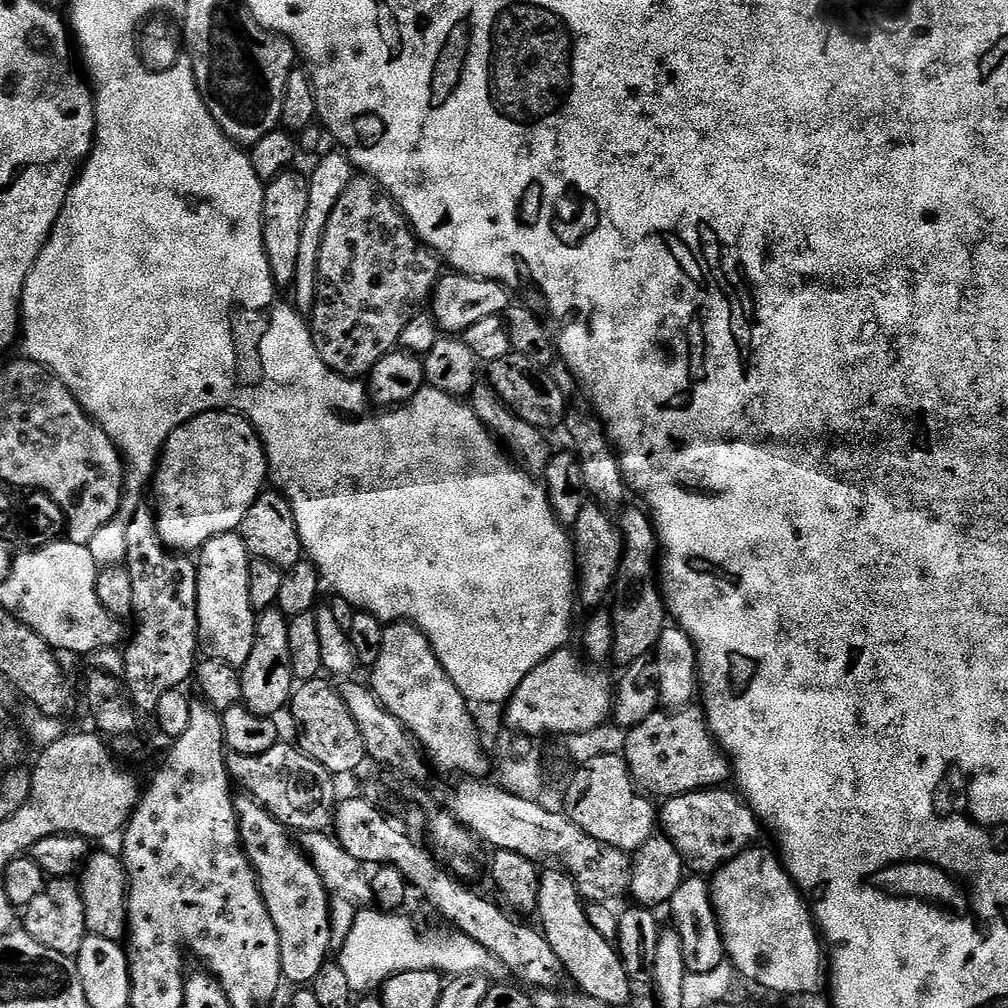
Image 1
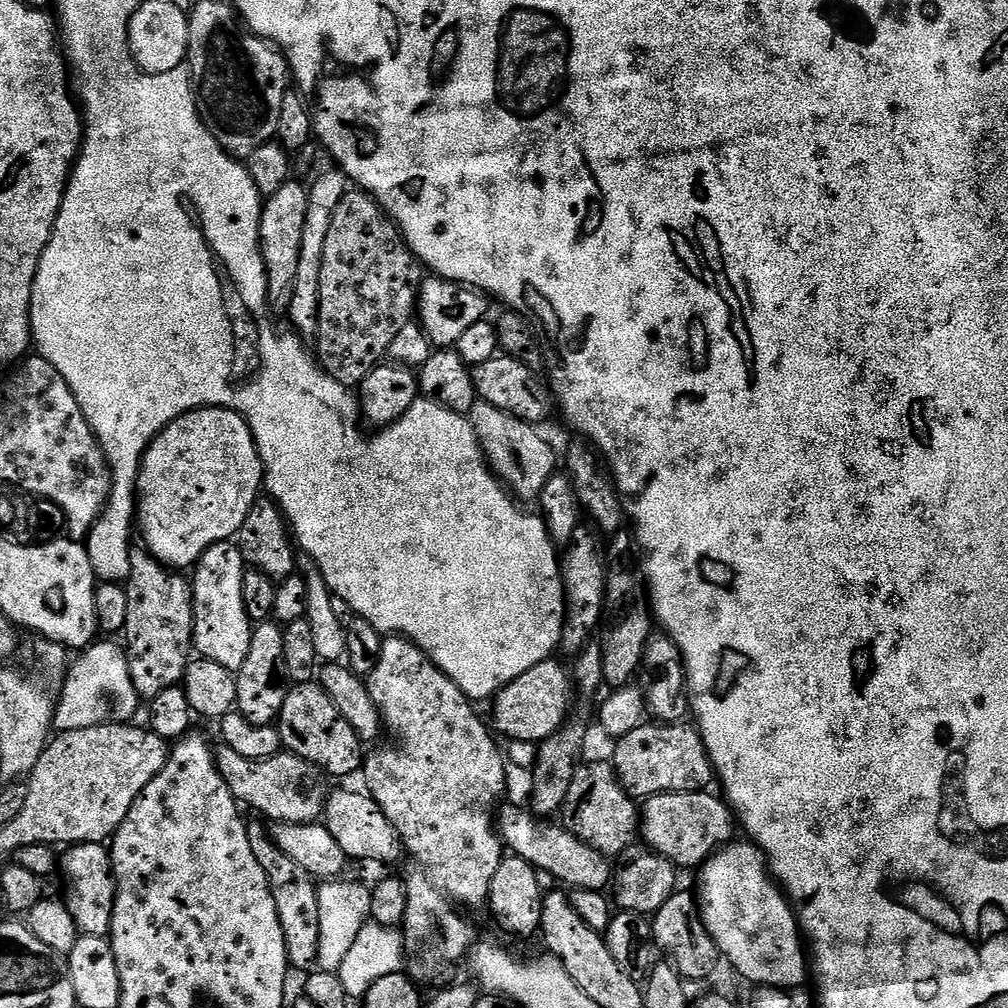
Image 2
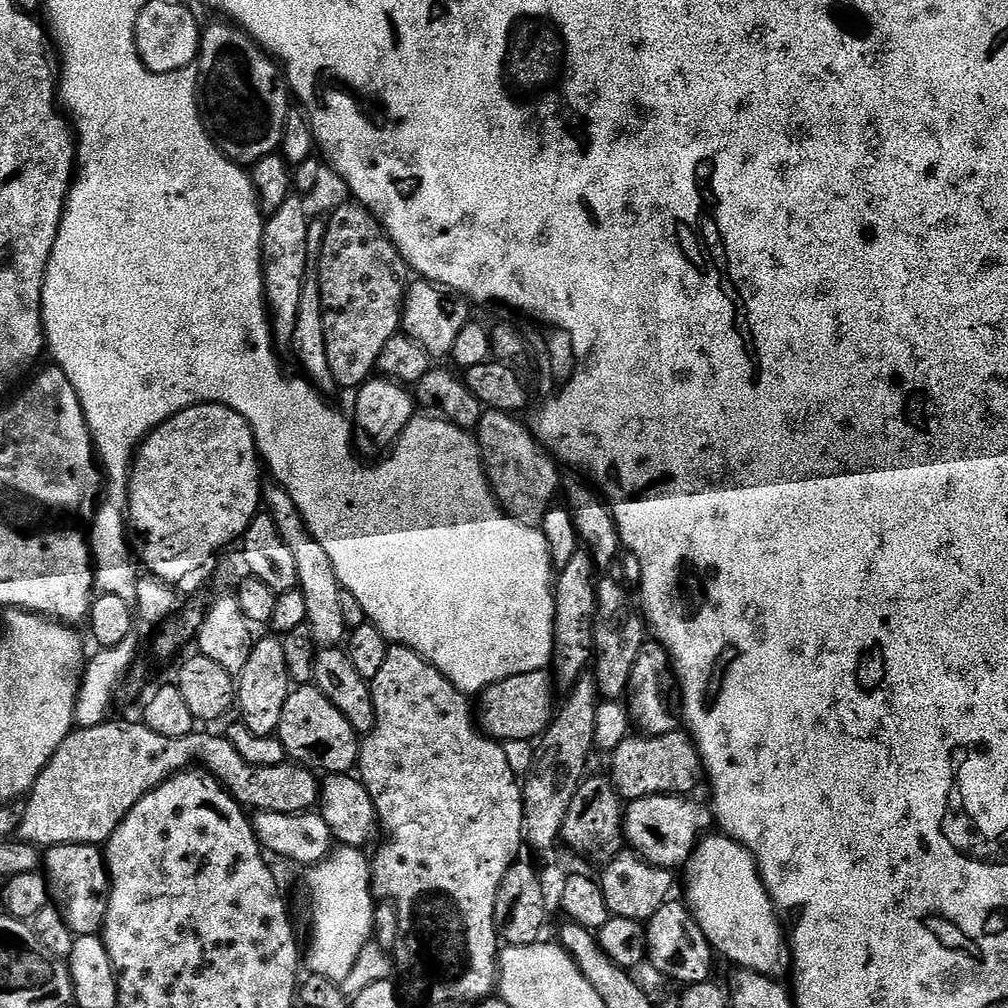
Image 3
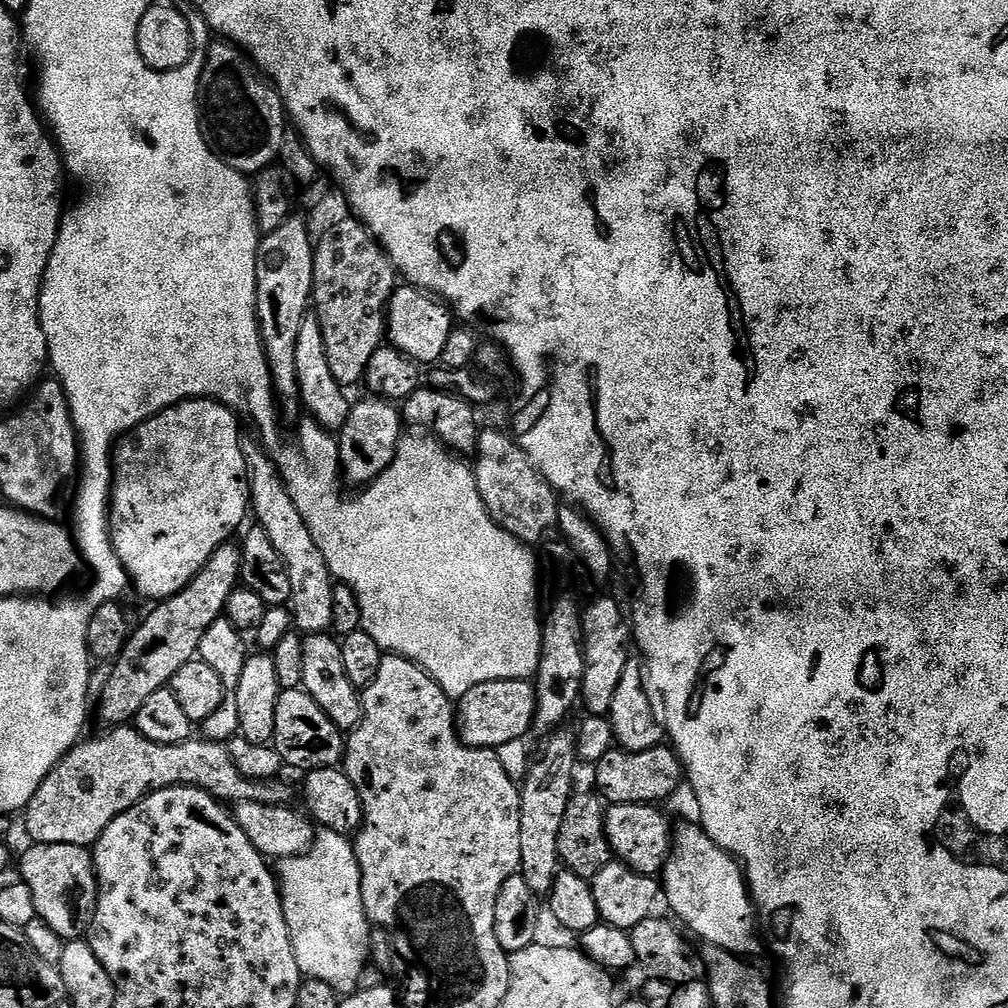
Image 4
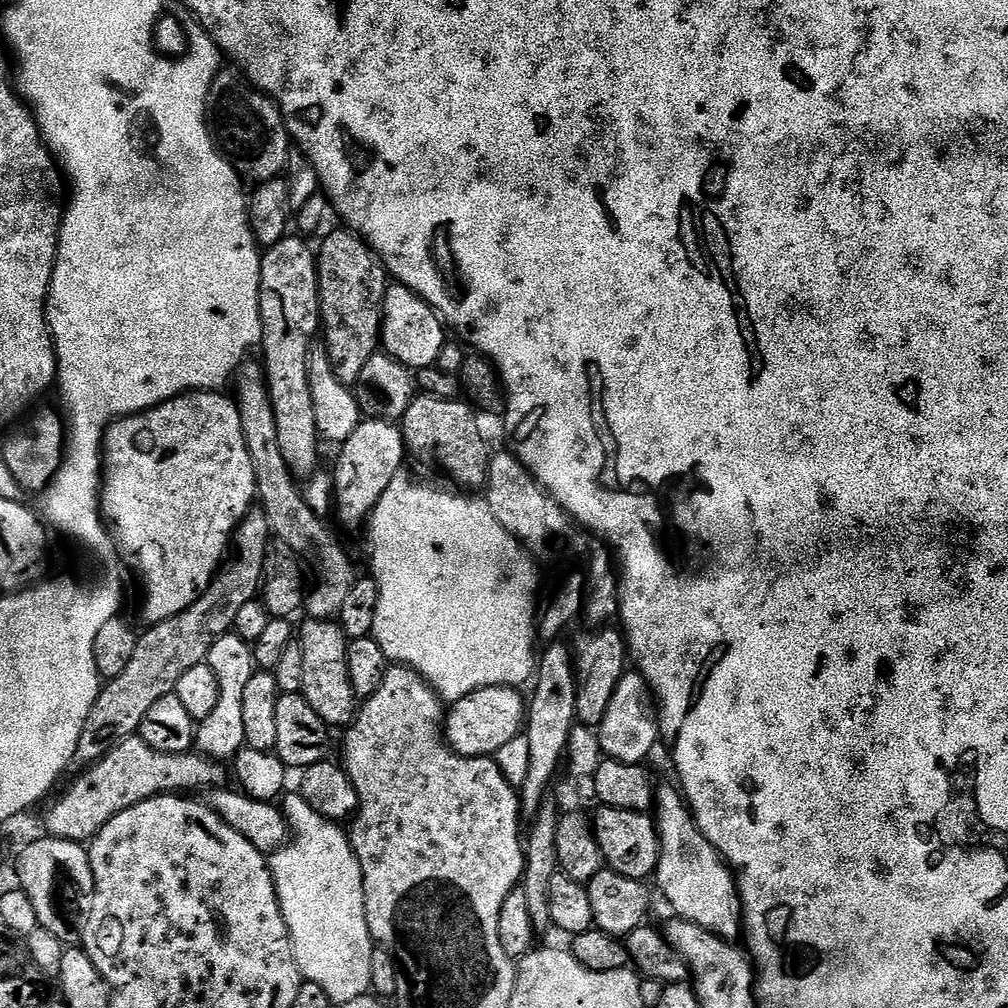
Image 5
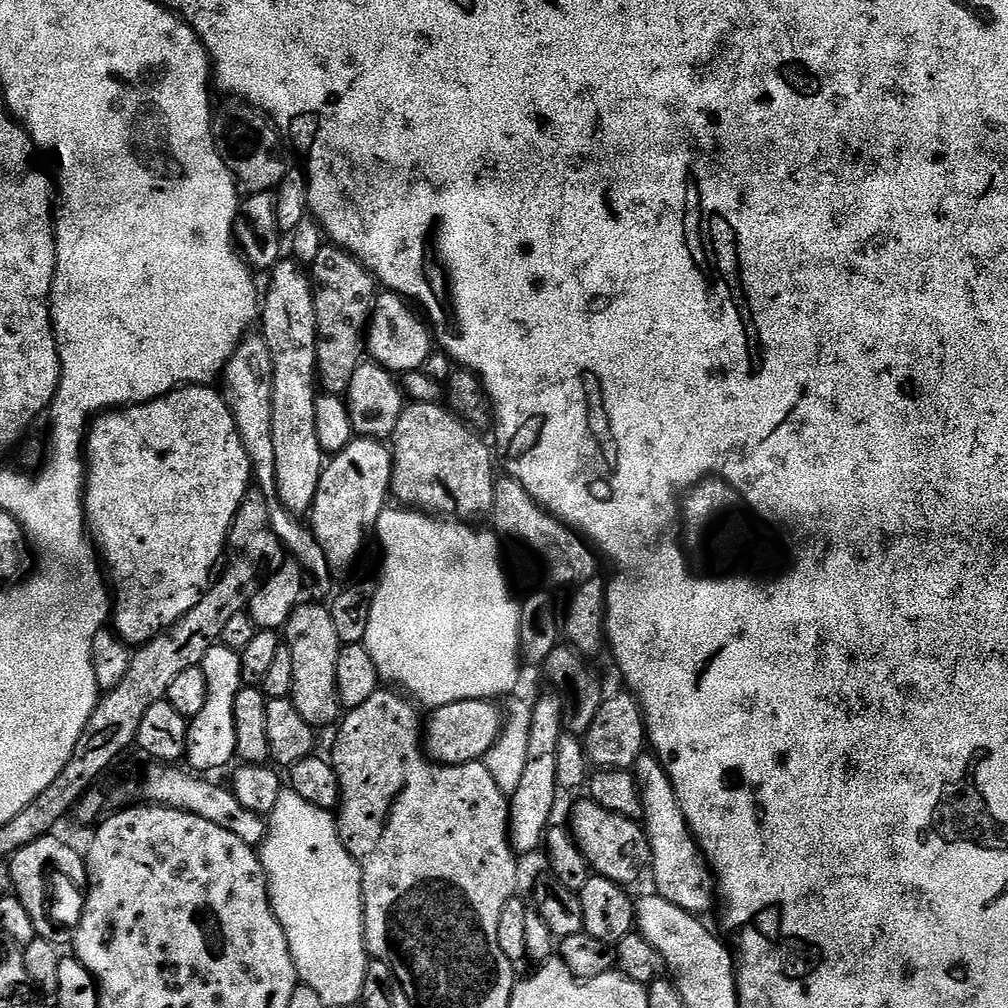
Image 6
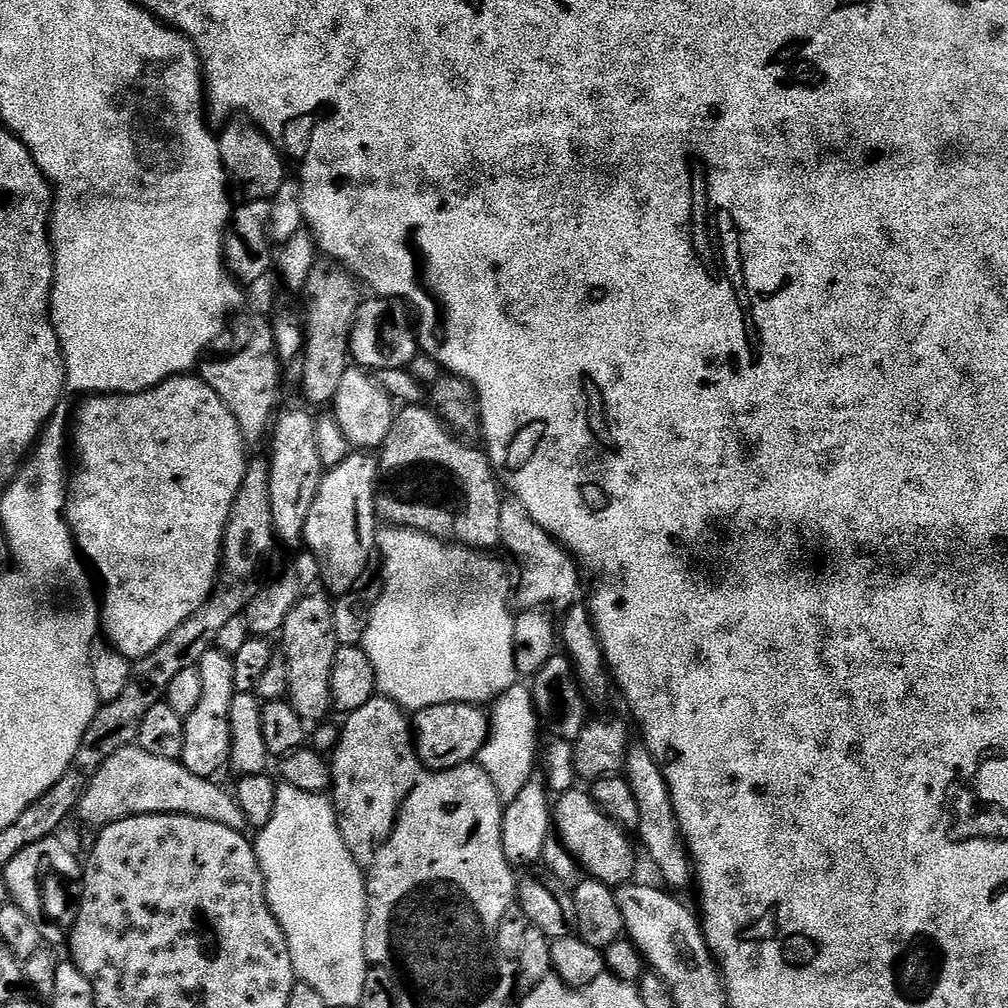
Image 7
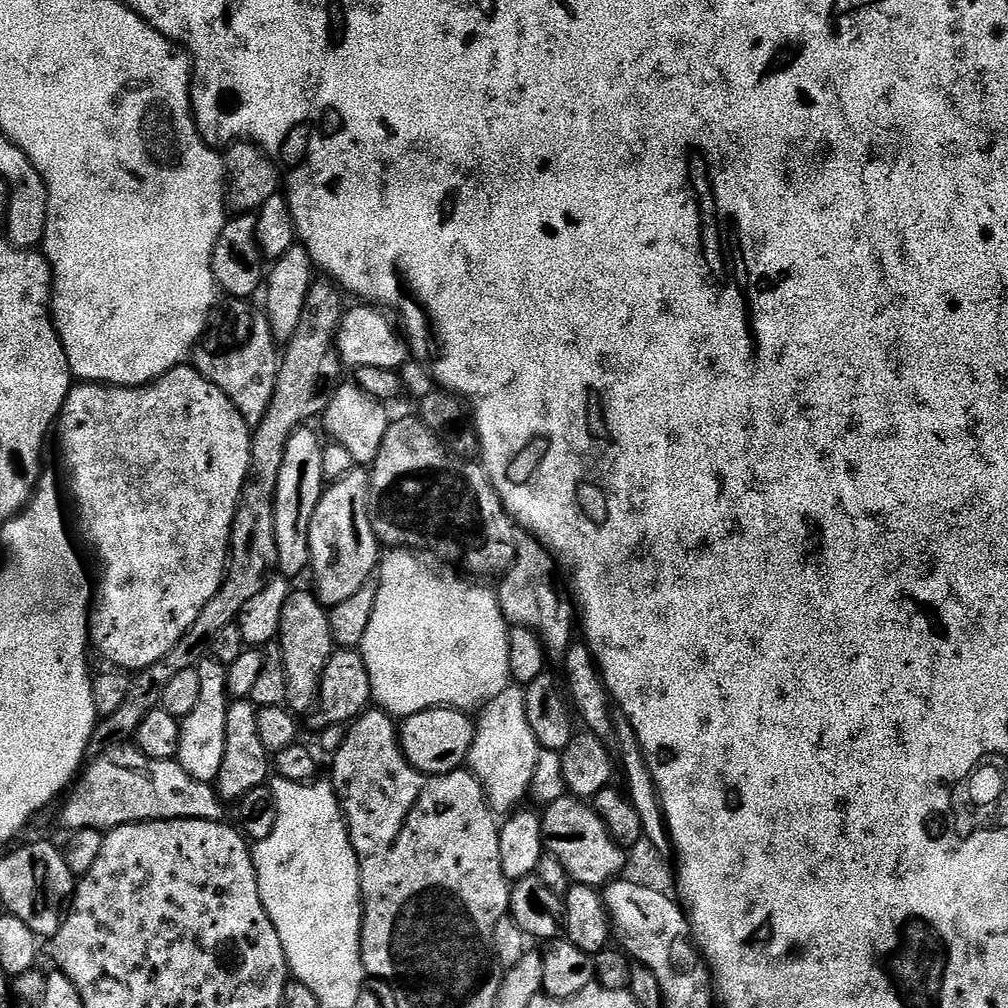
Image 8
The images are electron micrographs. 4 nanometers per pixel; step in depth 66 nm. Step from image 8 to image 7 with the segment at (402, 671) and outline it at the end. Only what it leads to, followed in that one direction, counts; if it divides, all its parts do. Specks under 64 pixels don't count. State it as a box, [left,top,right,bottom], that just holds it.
[362,526,517,710]

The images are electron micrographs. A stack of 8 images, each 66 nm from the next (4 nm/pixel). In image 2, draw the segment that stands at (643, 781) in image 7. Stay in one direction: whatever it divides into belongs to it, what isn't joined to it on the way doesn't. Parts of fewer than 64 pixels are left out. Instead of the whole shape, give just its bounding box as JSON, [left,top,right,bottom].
[698,842,808,988]

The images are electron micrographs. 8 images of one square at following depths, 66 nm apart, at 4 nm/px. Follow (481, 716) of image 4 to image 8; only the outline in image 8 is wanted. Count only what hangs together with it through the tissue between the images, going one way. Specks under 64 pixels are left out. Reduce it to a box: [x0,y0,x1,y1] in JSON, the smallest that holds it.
[398,708,476,776]

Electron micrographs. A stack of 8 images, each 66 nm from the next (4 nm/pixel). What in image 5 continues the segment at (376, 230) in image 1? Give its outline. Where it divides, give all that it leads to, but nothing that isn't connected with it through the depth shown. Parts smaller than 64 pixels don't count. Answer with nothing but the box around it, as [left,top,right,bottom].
[316,227,389,383]

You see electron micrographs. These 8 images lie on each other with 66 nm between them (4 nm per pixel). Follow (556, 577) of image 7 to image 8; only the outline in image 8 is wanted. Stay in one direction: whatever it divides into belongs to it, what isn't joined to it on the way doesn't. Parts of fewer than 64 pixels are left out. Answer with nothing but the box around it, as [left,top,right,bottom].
[495,534,574,661]

